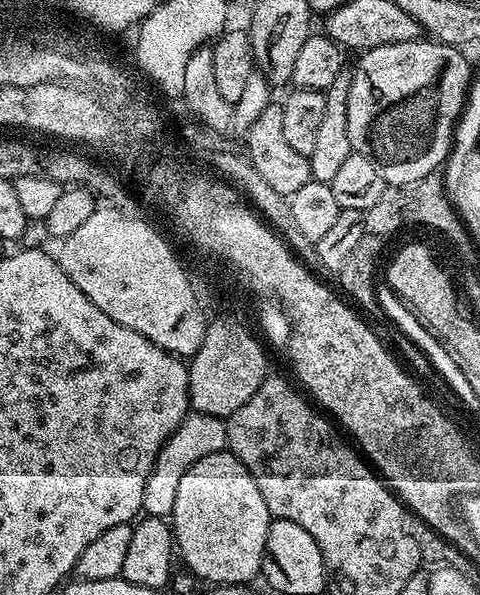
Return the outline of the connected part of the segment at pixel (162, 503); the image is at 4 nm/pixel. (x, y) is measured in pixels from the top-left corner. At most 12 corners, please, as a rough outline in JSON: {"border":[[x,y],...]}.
{"border":[[188,413],[158,451],[142,511],[173,516],[200,457],[227,450],[226,419]]}

